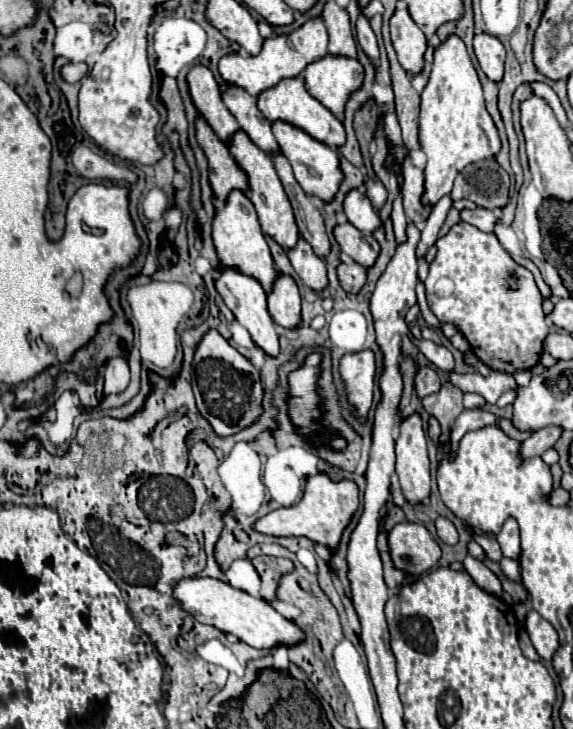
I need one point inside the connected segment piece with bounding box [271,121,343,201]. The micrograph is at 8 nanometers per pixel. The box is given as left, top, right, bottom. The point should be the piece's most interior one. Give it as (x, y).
(316, 166)

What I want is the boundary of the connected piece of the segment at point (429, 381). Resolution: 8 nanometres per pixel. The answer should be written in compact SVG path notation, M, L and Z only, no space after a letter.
M421 367L415 375L415 389L419 397L427 397L431 393L437 393L441 387L441 381L437 373L431 367Z

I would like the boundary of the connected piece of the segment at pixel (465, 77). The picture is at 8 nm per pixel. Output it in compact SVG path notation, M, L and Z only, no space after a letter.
M449 35L439 47L435 47L435 61L431 67L433 69L429 75L429 83L421 93L421 113L419 113L419 145L427 155L427 165L423 171L425 191L421 203L429 207L435 205L443 195L451 193L453 179L457 177L459 171L465 169L465 165L495 155L485 131L479 127L481 117L487 115L483 87L471 63L471 57L465 49L463 39L457 35Z

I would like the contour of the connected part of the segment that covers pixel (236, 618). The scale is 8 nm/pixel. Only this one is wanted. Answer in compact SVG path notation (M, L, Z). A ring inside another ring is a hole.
M211 577L179 579L173 585L173 599L179 603L183 611L193 615L199 623L207 623L221 629L223 633L231 633L257 649L271 649L279 643L295 645L303 639L303 631L293 621L279 615L265 599L257 599L245 591L237 591L235 587L219 579Z

